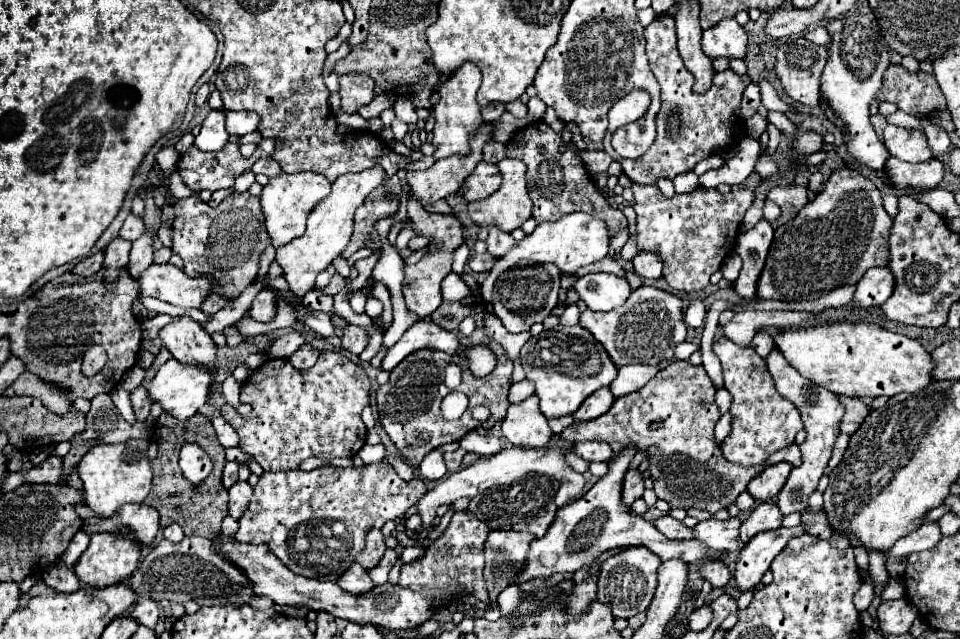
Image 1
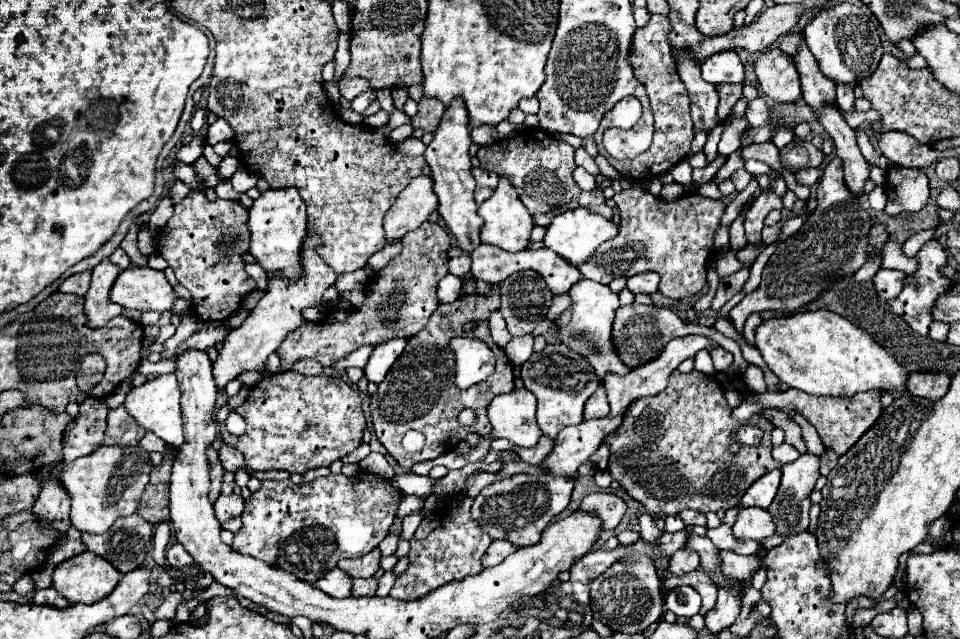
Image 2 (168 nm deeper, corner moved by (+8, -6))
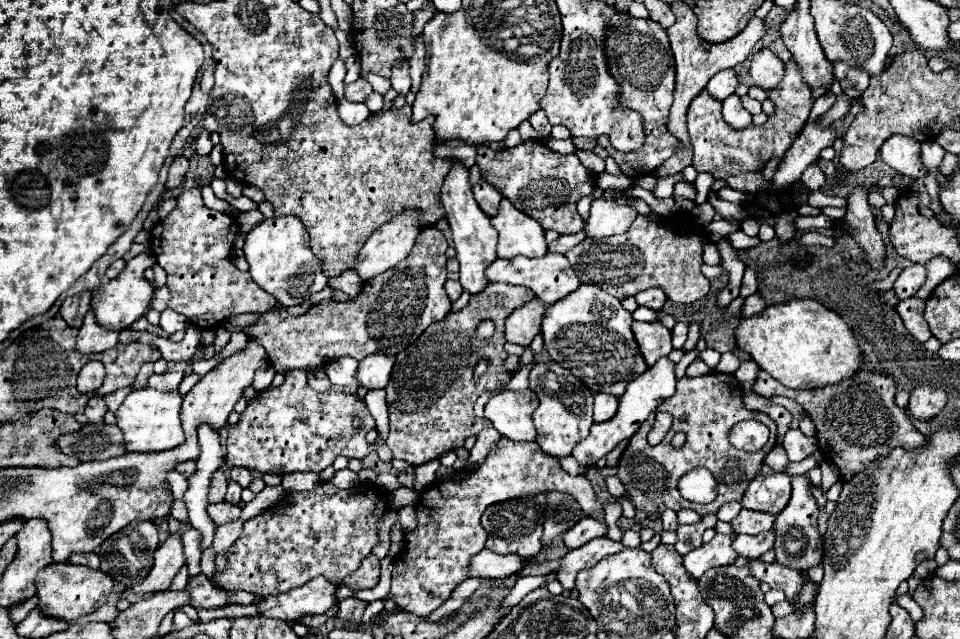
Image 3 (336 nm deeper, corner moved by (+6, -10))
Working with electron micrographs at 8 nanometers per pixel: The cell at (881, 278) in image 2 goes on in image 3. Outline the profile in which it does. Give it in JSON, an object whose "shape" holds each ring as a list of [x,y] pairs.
{"shape":[[[912,264],[912,266],[904,268],[902,274],[896,278],[896,282],[892,286],[892,292],[896,294],[896,298],[904,300],[908,296],[914,296],[916,290],[924,284],[924,280],[926,280],[924,264]]]}

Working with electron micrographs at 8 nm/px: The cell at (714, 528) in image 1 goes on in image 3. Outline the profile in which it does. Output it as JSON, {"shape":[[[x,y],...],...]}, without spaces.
{"shape":[[[762,532],[760,536],[734,536],[732,548],[746,558],[760,558],[774,546],[774,532]]]}

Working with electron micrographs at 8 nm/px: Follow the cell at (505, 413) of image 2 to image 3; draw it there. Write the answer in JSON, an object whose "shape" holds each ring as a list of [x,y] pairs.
{"shape":[[[500,390],[488,400],[484,416],[504,438],[534,442],[536,428],[532,424],[532,412],[536,406],[538,398],[532,390]]]}

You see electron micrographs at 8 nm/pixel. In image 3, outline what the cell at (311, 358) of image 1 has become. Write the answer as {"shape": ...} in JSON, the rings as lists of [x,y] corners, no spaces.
{"shape":[[[316,370],[316,372],[308,372],[308,384],[316,390],[316,392],[326,392],[332,384],[326,376],[324,370]]]}

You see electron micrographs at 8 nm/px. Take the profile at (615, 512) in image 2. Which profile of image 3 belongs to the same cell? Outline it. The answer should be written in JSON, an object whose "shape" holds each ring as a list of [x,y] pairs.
{"shape":[[[584,516],[572,530],[564,534],[564,544],[568,548],[580,548],[596,536],[606,536],[606,532],[608,532],[608,526],[604,522],[592,516]]]}

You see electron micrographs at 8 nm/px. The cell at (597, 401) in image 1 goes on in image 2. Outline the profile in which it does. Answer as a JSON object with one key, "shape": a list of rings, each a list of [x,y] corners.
{"shape":[[[598,388],[598,392],[594,396],[590,396],[590,400],[586,402],[586,410],[584,410],[584,420],[590,418],[604,418],[608,416],[608,400],[606,400],[606,390]]]}

